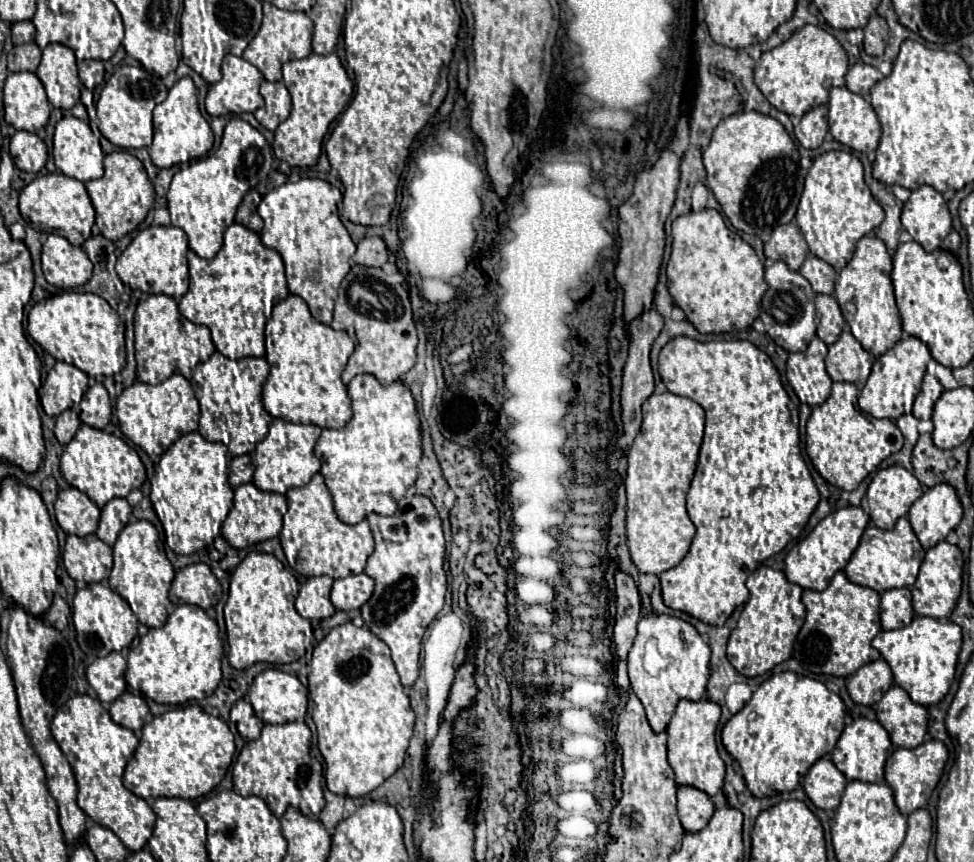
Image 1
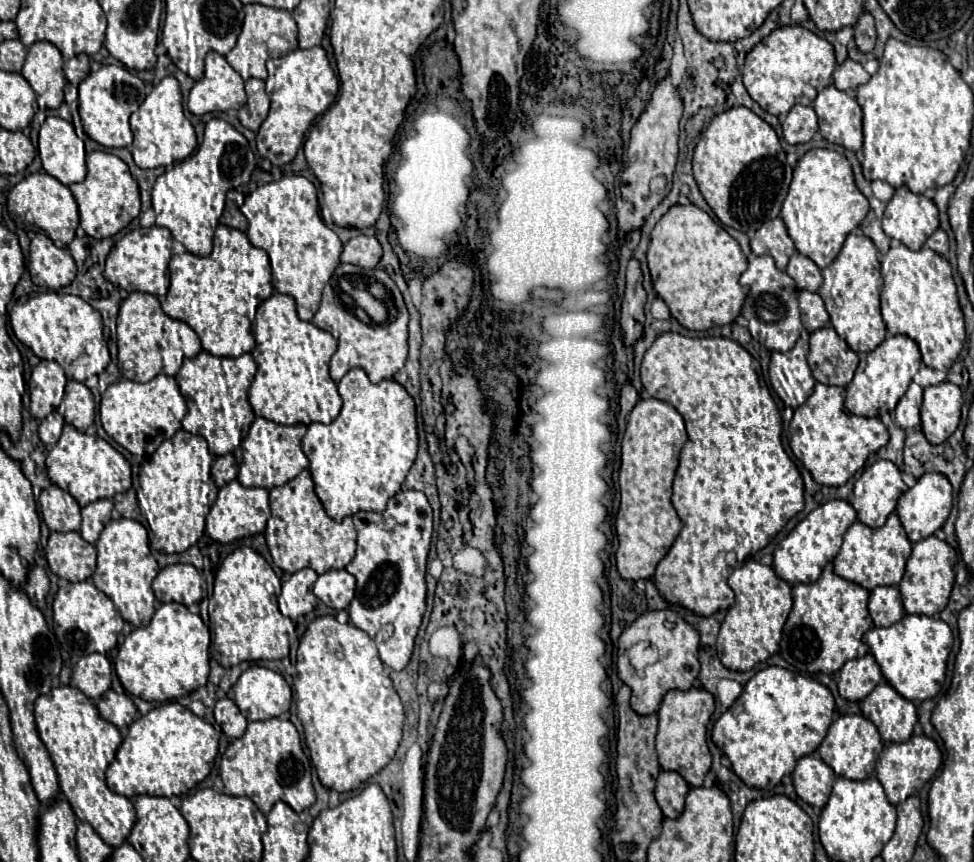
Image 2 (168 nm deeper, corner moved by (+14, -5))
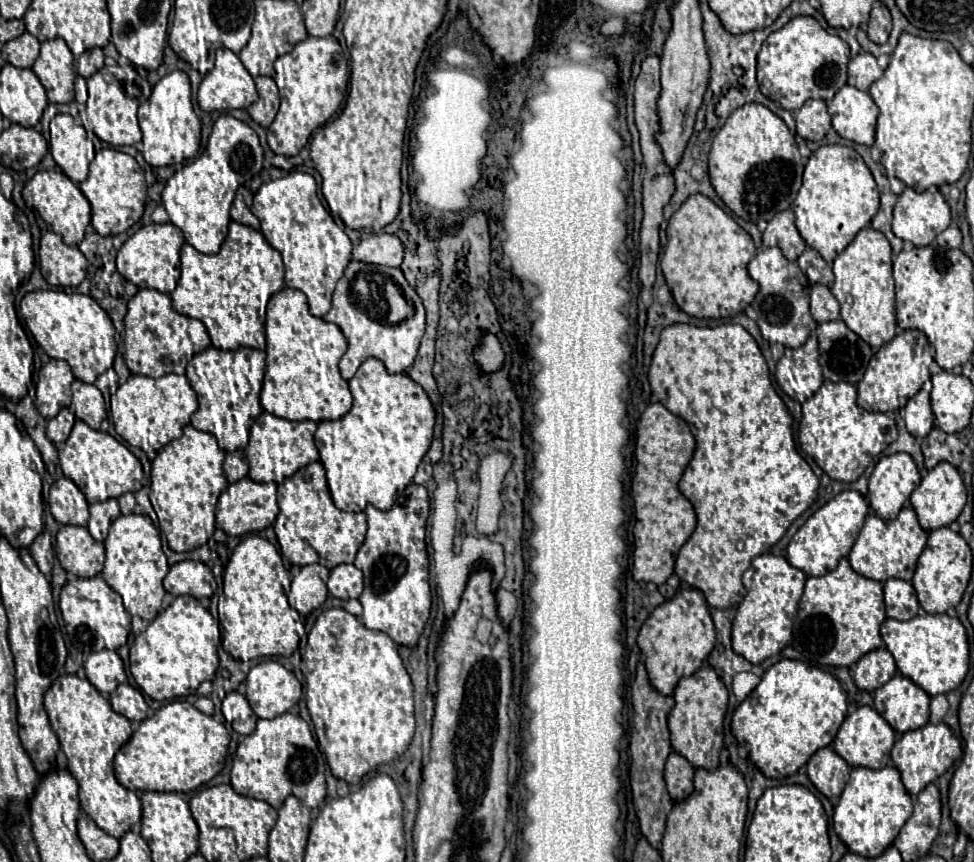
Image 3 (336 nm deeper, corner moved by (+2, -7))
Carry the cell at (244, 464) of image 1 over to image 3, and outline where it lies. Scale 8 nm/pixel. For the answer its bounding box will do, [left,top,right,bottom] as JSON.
[224,450,248,484]

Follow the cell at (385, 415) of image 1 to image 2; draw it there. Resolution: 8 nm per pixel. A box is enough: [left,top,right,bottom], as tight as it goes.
[302,368,418,522]

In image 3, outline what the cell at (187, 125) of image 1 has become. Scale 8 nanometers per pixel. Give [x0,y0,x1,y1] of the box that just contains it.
[138,72,200,166]

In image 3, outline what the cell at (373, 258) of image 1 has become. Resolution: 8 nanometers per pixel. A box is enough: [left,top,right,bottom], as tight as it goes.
[354,234,402,266]

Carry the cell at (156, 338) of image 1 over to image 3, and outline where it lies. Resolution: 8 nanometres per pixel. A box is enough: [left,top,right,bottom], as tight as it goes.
[124,288,212,378]

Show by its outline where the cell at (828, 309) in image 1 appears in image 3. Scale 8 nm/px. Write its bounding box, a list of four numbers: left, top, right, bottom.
[810,284,840,322]

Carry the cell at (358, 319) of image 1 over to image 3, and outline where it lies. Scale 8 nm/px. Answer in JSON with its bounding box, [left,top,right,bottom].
[324,262,424,380]

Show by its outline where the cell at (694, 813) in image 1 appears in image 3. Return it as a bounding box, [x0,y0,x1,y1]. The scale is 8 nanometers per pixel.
[664,752,694,802]

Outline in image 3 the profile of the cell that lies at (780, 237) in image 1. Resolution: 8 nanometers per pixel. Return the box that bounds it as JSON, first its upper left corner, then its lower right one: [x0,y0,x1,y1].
[762,208,806,262]

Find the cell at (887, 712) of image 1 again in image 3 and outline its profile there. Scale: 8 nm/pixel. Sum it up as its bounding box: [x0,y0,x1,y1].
[874,674,930,734]

